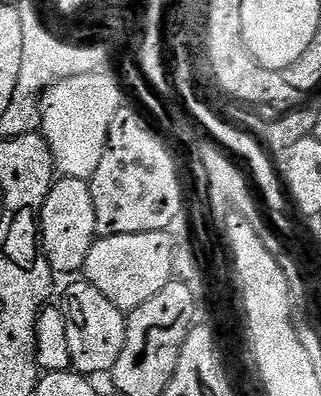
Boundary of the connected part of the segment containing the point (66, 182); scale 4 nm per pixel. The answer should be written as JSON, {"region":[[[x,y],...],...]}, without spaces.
{"region":[[[70,176],[58,179],[47,194],[39,217],[39,244],[54,273],[80,273],[87,262],[87,254],[91,254],[91,246],[98,238],[95,202],[91,202],[89,182]]]}

